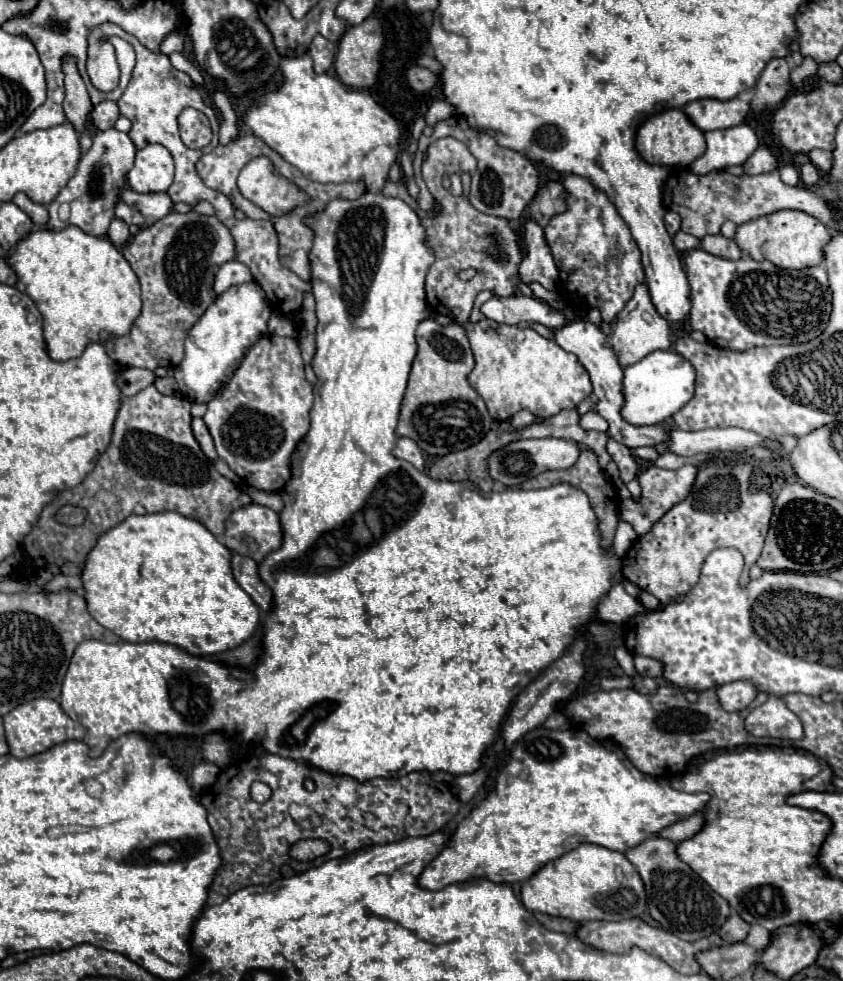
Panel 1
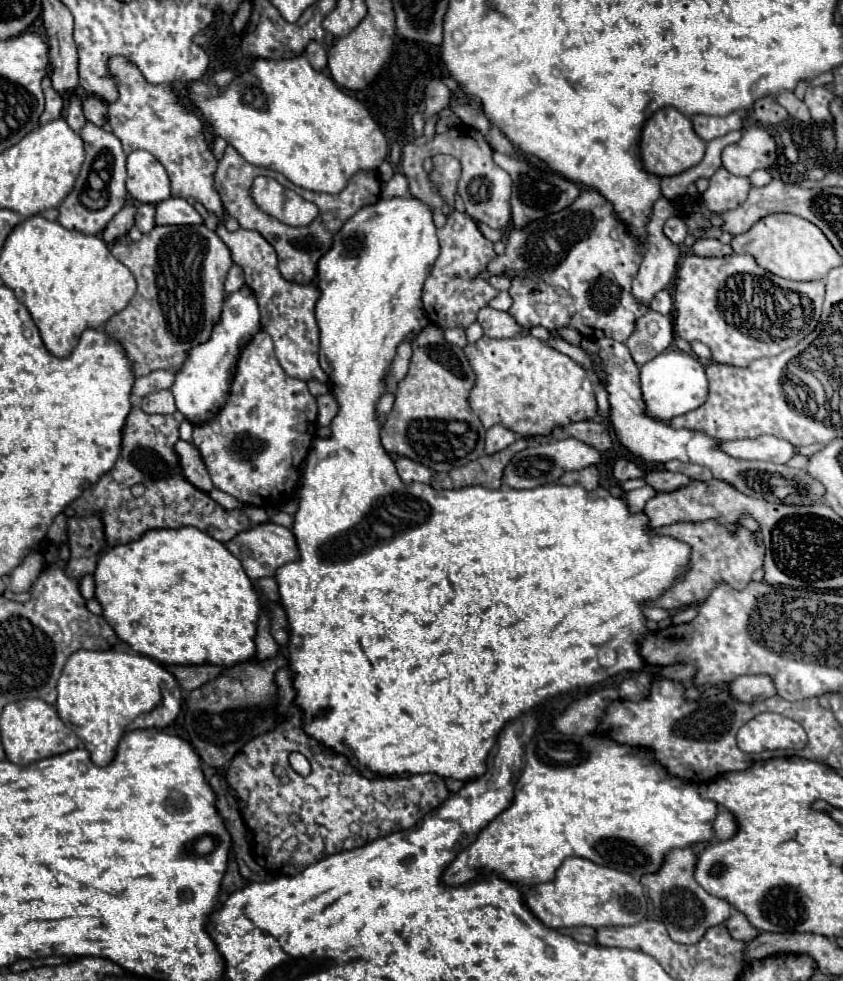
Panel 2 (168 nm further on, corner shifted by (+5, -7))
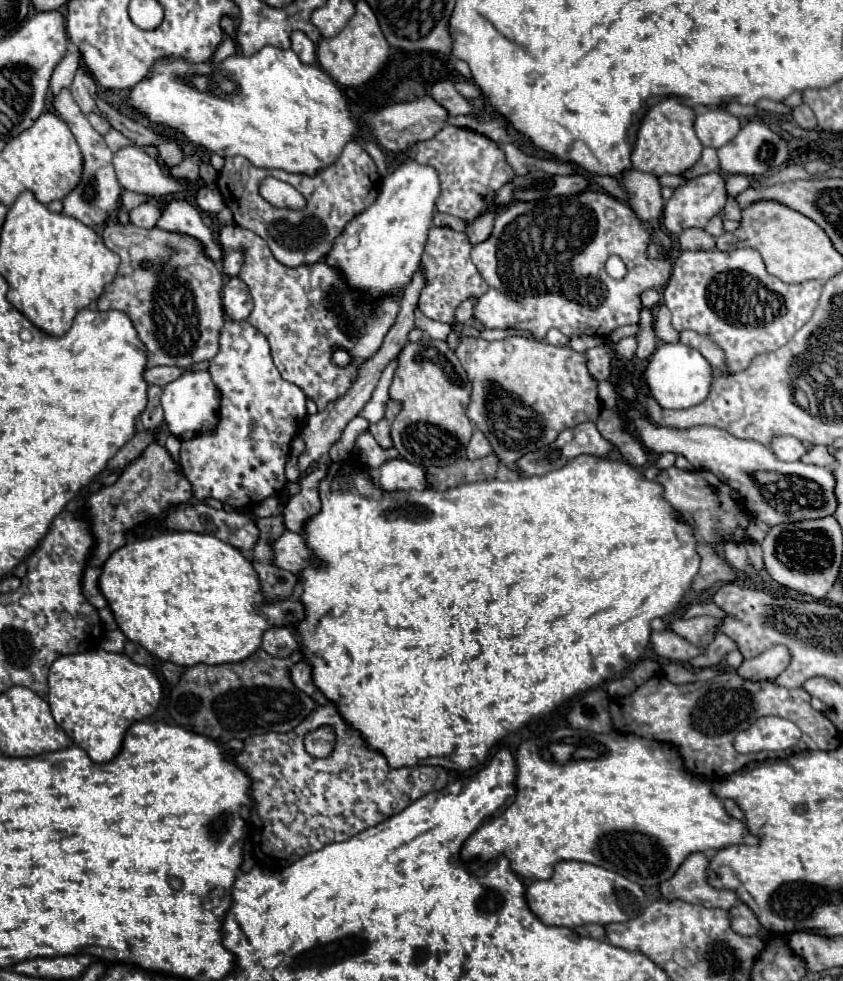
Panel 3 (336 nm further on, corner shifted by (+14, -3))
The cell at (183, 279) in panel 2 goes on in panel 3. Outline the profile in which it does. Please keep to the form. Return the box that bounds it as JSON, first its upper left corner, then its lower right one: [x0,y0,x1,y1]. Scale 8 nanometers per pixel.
[98,223,224,367]

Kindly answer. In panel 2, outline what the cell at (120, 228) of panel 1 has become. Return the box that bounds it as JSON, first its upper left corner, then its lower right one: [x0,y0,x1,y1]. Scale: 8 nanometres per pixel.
[103,203,137,243]

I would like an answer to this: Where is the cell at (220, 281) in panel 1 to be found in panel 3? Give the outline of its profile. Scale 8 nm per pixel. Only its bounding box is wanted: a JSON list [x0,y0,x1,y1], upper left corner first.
[222,253,242,277]

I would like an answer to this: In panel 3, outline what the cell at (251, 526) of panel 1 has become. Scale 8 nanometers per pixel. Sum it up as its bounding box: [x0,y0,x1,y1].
[272,531,312,575]

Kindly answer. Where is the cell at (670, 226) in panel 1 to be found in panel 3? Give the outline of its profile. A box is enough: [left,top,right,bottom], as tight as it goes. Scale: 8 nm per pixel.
[662,171,728,233]

